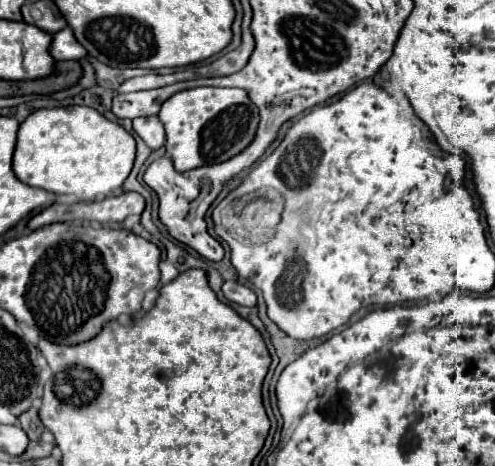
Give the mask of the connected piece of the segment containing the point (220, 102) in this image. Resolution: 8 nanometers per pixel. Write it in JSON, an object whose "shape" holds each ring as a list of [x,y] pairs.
{"shape":[[[190,88],[170,96],[158,116],[140,116],[132,120],[134,132],[152,148],[166,148],[178,172],[206,164],[224,162],[242,152],[254,138],[258,126],[258,108],[240,88]]]}

